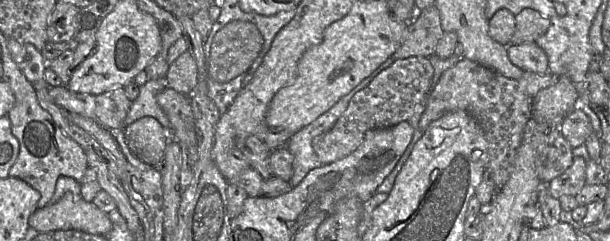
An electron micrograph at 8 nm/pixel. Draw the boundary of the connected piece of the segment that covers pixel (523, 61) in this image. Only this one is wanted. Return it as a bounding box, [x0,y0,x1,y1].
[507,42,549,75]

